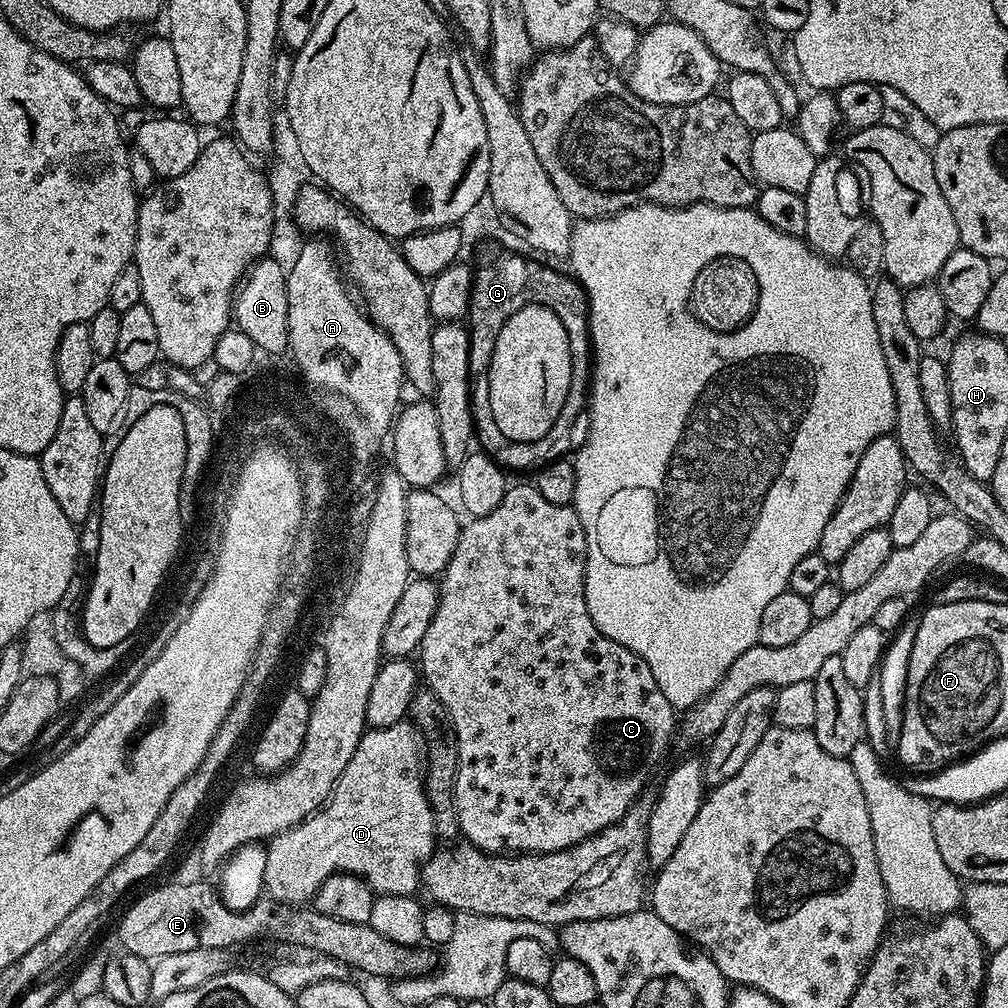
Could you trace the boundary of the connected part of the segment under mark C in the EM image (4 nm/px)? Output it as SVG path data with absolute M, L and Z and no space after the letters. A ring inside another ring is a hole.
M513 483L509 487L508 493L502 498L502 502L494 510L490 510L490 514L478 516L469 519L467 523L460 529L460 537L458 538L458 546L454 548L454 554L450 558L450 562L444 568L442 575L439 577L440 585L440 601L438 602L438 610L434 610L434 618L430 622L430 630L426 630L426 638L422 638L418 649L419 667L422 669L422 680L426 683L427 691L434 693L442 702L442 706L448 712L448 724L450 725L451 735L454 737L456 745L456 790L454 793L454 803L456 806L456 822L458 832L467 843L481 848L484 852L493 854L535 854L537 852L557 852L558 850L566 850L573 848L578 842L582 842L586 838L596 836L602 830L606 830L612 824L618 824L624 819L633 804L645 795L648 779L652 776L652 771L659 766L664 760L664 755L668 752L668 747L672 744L672 735L675 737L678 732L678 712L672 707L670 702L666 702L666 694L662 694L662 690L658 690L658 682L654 682L654 674L650 674L650 666L637 652L631 652L626 646L622 646L618 642L614 642L614 638L606 638L606 634L602 634L602 630L598 630L594 626L594 622L590 618L590 610L586 606L586 594L584 593L584 567L588 564L588 543L586 542L586 534L582 522L578 518L575 507L572 506L554 506L554 502L546 502L546 498L542 498L542 494L538 494L538 490L531 483L516 484Z

